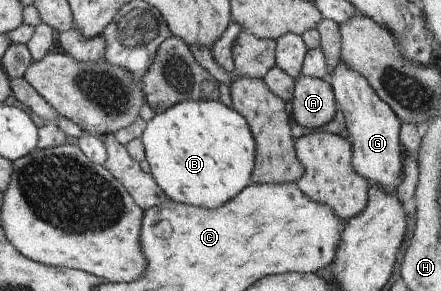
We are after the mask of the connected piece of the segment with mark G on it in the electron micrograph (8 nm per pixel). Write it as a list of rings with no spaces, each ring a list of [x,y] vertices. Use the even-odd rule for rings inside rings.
[[[341,61],[330,77],[330,85],[333,87],[338,108],[343,111],[346,118],[347,129],[349,130],[348,140],[352,146],[352,167],[361,177],[367,180],[370,185],[378,186],[385,192],[395,193],[404,177],[404,163],[401,160],[401,139],[400,129],[403,124],[397,115],[384,103],[377,93],[369,86],[367,79],[360,74],[349,70]]]

